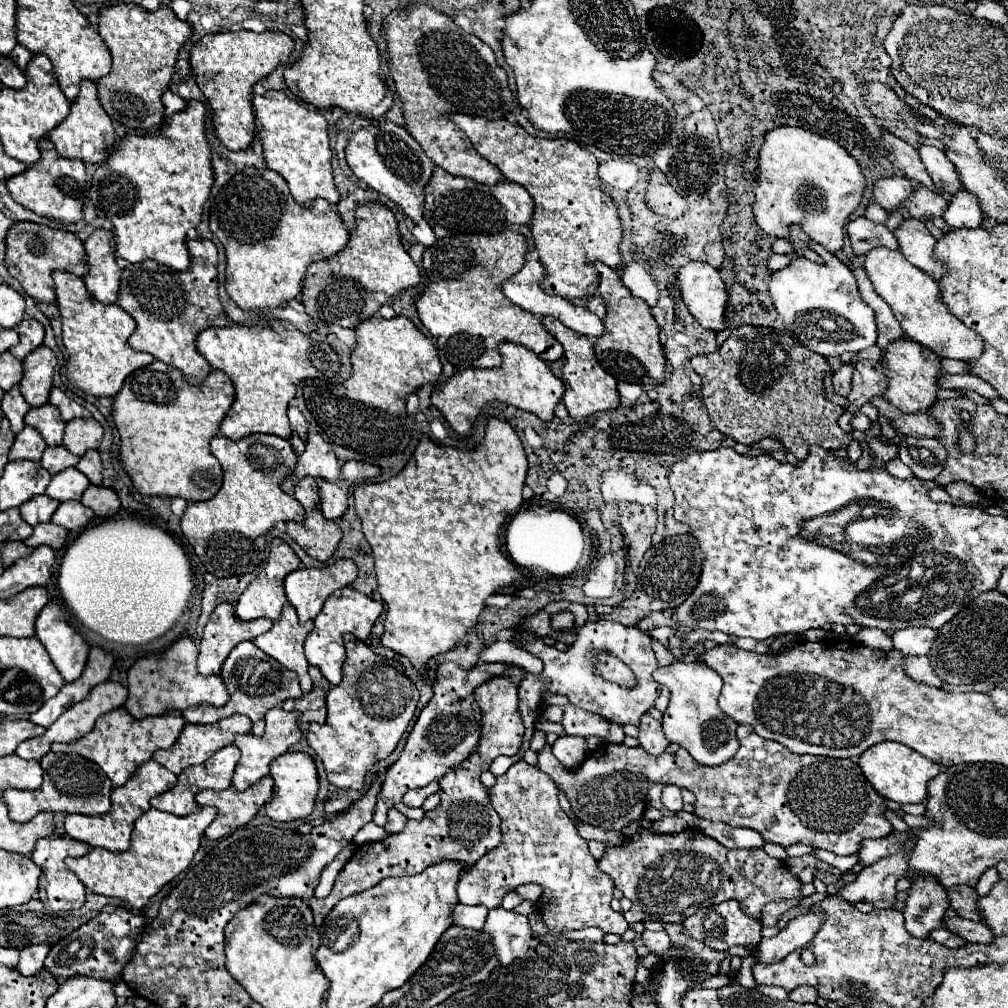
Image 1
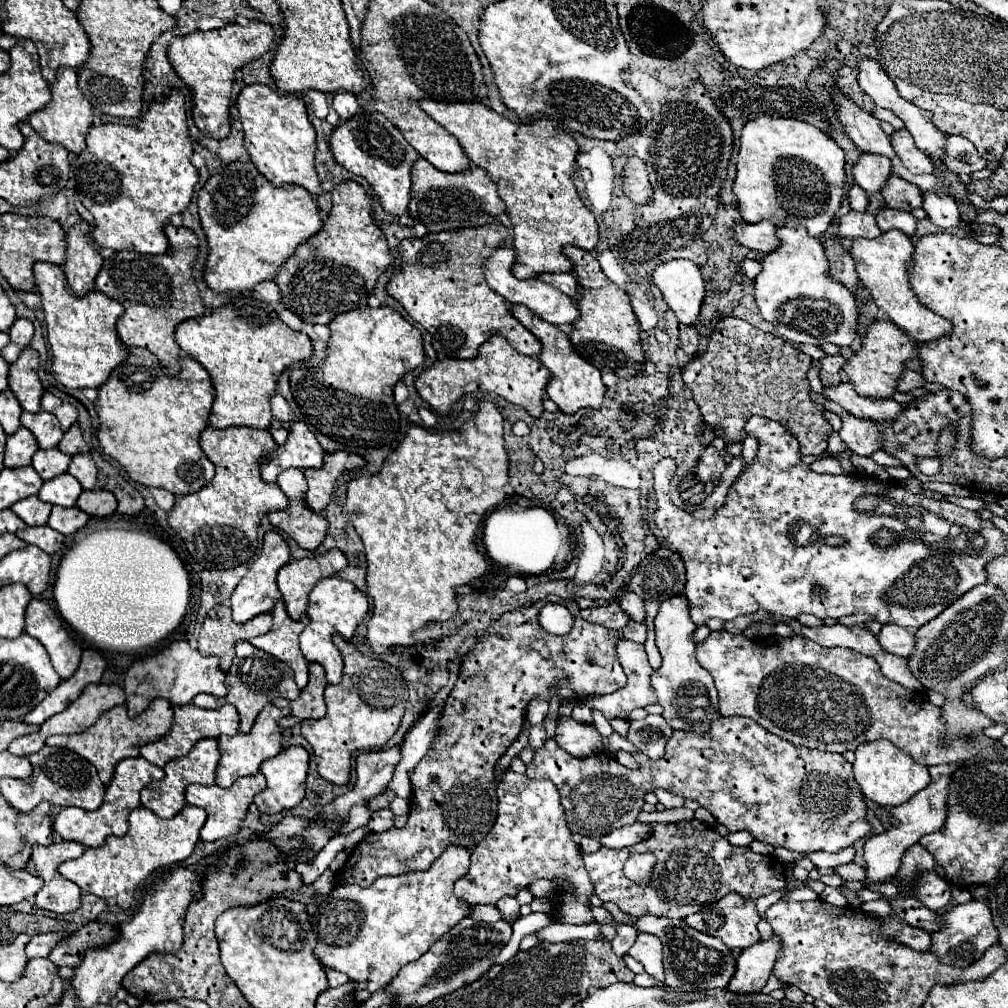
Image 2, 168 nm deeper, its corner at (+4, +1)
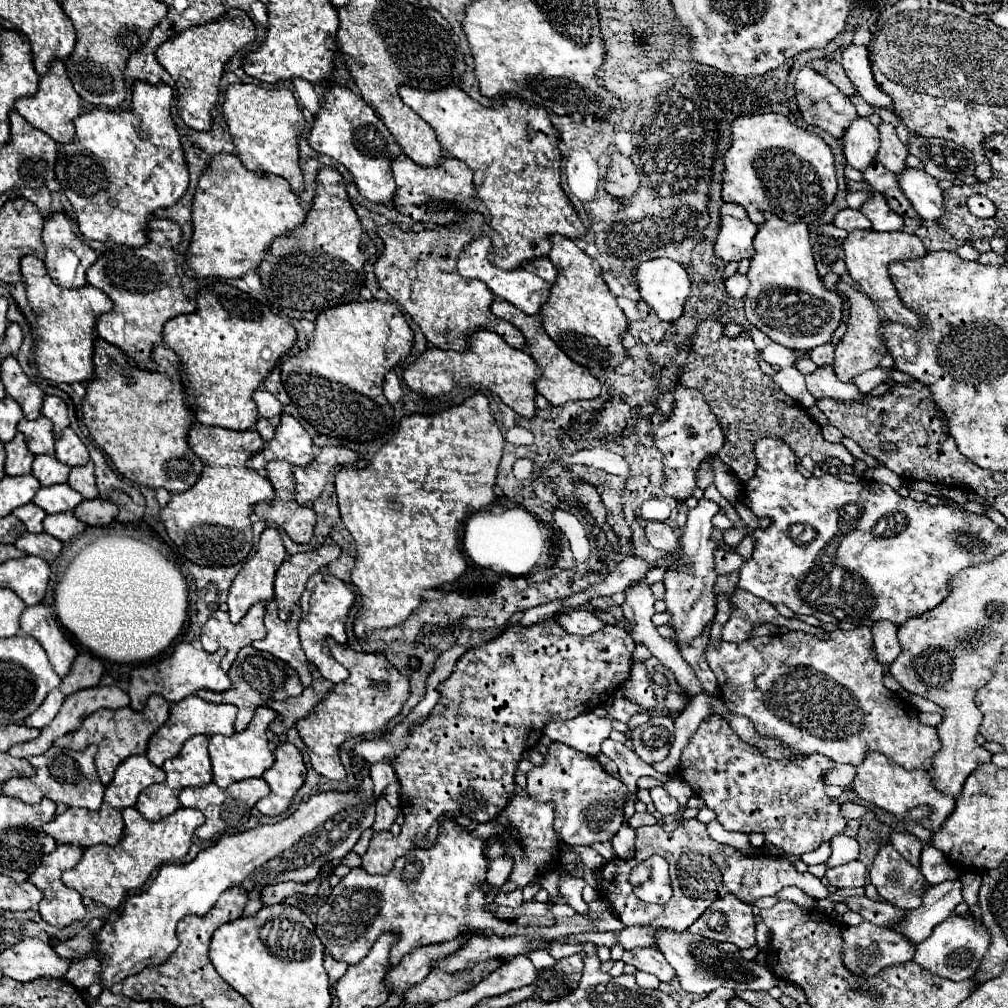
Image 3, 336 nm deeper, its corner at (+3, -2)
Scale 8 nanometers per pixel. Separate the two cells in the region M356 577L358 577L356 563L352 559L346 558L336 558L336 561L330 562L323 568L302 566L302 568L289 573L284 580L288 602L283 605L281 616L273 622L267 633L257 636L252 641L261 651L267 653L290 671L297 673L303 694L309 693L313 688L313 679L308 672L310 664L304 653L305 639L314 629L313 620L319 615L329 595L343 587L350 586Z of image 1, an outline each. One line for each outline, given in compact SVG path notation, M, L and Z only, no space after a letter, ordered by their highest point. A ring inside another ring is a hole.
M336 558L336 561L330 562L326 567L315 569L315 567L299 568L287 575L284 580L285 594L287 594L288 603L295 607L299 623L306 623L307 620L314 620L323 607L329 595L335 591L350 586L350 583L358 577L358 567L352 559Z
M286 602L281 616L273 622L271 629L252 641L261 651L297 673L303 694L313 688L313 679L308 672L310 664L304 653L305 639L313 629L313 620L299 623L295 607Z

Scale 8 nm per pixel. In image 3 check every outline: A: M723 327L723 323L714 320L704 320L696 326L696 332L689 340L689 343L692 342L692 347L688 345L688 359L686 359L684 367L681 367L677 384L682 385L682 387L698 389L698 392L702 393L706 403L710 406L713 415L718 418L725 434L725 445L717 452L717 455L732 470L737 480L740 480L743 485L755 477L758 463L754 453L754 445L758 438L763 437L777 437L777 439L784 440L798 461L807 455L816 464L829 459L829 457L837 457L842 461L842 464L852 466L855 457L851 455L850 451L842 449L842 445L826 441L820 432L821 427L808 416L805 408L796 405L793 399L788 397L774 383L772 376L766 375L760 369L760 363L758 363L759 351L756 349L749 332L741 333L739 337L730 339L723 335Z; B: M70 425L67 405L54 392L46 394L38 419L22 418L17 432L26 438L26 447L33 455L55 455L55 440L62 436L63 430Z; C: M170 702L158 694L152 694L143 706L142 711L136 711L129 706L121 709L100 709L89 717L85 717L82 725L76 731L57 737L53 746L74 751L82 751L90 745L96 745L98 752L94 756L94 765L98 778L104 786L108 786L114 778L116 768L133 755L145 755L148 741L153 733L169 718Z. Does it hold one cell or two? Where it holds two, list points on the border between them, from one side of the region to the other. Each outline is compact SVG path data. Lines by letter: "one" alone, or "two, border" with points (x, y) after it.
A: one
B: two, border (41, 416), (45, 416), (50, 421), (55, 439)
C: one

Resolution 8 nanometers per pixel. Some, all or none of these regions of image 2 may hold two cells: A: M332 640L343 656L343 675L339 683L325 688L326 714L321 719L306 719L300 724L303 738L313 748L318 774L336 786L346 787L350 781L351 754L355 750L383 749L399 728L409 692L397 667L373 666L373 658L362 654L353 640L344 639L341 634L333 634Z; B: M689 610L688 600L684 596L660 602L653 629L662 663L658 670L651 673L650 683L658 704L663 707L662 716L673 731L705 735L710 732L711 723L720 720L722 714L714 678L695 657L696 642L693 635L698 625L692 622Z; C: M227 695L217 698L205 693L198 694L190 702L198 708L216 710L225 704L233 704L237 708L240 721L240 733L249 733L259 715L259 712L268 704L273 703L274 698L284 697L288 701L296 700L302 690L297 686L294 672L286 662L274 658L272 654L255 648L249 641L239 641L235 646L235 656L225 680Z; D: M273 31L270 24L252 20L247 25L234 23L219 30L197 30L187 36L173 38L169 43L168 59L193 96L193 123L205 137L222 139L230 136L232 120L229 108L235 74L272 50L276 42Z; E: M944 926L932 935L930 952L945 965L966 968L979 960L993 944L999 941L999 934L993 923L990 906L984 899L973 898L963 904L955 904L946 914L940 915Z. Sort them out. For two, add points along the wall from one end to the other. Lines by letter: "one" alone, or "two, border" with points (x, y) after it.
A: one
B: one
C: one
D: one
E: one

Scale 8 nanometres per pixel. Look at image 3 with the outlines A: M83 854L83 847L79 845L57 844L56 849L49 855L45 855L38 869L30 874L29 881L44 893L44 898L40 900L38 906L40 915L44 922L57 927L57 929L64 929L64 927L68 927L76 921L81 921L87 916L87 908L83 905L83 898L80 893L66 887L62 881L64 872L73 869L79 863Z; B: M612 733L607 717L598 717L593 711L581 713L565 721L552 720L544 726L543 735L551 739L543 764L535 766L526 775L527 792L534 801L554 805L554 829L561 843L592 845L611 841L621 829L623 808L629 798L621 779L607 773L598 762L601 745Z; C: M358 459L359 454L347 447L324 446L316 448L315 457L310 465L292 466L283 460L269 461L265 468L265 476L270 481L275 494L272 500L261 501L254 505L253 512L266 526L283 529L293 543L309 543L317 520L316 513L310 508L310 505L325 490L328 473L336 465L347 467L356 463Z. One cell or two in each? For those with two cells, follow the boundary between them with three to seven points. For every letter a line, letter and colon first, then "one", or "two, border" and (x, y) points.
A: one
B: two, border (551, 741), (560, 741), (596, 758)
C: two, border (293, 466), (291, 468), (294, 479), (293, 498), (299, 504), (309, 506)

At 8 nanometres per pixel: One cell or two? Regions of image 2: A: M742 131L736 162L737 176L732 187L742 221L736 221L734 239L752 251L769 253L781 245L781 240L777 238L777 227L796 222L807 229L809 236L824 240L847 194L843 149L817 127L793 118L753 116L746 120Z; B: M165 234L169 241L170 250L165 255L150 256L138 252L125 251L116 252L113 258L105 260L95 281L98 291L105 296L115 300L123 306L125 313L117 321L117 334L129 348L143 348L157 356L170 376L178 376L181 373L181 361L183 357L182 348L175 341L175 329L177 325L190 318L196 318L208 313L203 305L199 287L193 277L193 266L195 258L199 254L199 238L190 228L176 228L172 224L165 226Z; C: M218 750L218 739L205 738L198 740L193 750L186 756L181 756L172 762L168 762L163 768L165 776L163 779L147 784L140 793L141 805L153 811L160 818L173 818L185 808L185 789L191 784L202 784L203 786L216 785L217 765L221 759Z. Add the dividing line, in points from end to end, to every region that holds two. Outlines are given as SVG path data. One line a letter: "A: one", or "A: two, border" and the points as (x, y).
A: two, border (742, 221), (754, 223), (768, 219), (778, 226)
B: one
C: one

